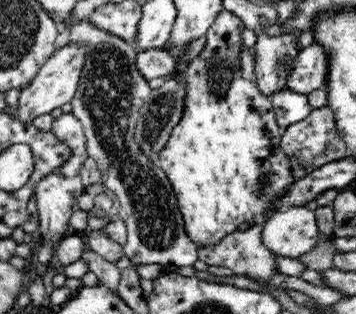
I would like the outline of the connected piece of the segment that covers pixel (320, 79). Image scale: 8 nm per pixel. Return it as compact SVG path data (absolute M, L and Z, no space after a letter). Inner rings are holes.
M315 42L300 49L287 75L287 88L304 95L324 88L328 77L328 60L323 47Z

